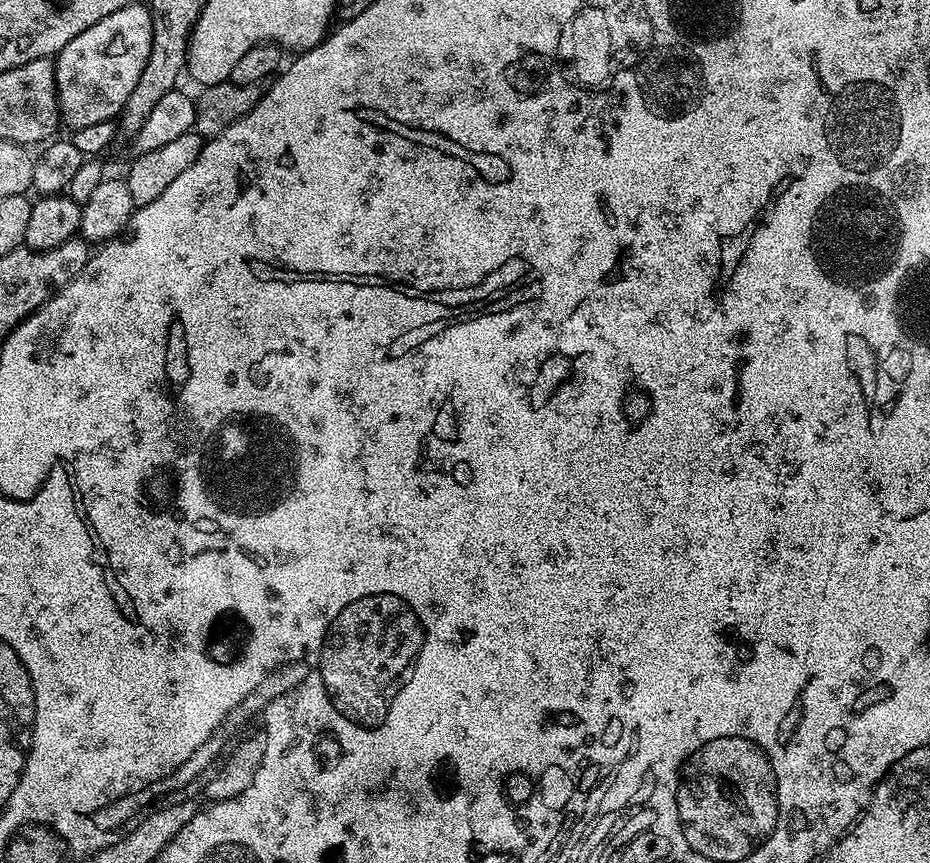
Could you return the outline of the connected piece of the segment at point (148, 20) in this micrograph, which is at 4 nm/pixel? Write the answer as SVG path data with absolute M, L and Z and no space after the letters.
M140 2L114 10L114 14L106 14L102 22L94 22L90 30L82 30L54 60L63 127L75 130L98 122L115 121L126 106L126 98L134 94L134 86L138 86L138 78L142 78L151 49L152 13Z

